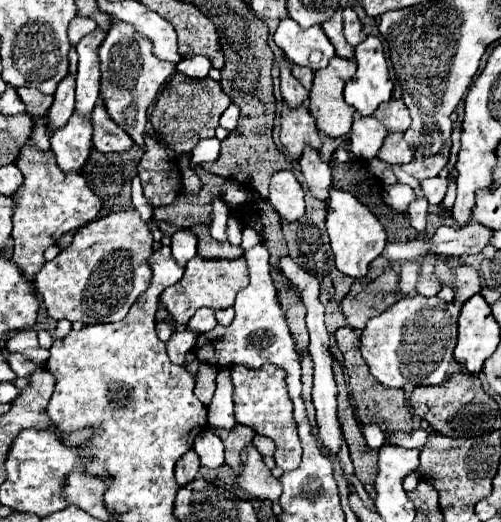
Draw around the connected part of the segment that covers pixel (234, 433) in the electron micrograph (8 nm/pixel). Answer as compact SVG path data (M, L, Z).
M236 424L236 428L230 432L226 432L226 430L214 430L214 432L220 436L220 440L226 446L226 464L232 466L233 471L238 473L240 470L240 453L252 442L254 430L248 426Z

